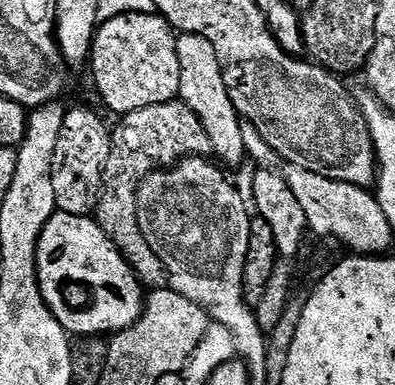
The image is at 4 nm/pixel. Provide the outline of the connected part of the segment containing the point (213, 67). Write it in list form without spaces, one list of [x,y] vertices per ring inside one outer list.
[[[181,34],[177,38],[177,53],[181,62],[179,102],[186,104],[198,117],[198,121],[202,121],[202,127],[210,137],[211,152],[220,157],[219,162],[225,168],[238,166],[243,159],[246,159],[242,141],[242,129],[245,124],[234,109],[234,101],[230,101],[224,70],[214,45],[210,45],[210,41],[206,41],[206,37],[201,35]]]

